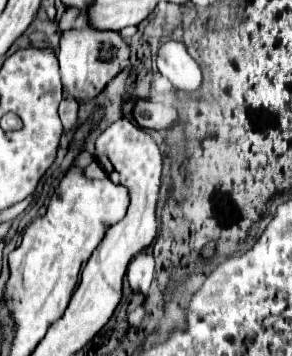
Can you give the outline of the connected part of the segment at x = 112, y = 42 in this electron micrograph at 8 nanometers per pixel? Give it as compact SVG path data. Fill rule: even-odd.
M80 16L80 28L64 32L60 40L60 74L64 90L70 98L88 102L94 100L106 84L122 70L122 62L128 60L130 50L118 32L98 32L86 24L86 16Z

